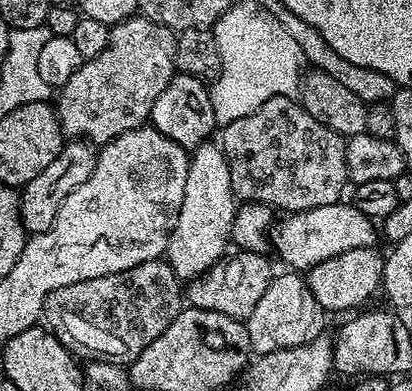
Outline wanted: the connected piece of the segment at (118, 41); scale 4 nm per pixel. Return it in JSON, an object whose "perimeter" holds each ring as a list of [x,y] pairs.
{"perimeter":[[[132,16],[111,27],[109,44],[101,56],[84,60],[81,68],[69,76],[69,80],[58,91],[59,123],[63,126],[64,135],[71,140],[86,140],[92,144],[106,144],[125,132],[135,130],[150,119],[153,104],[157,96],[165,92],[169,80],[175,77],[175,43],[176,31],[157,24],[142,16]]]}

